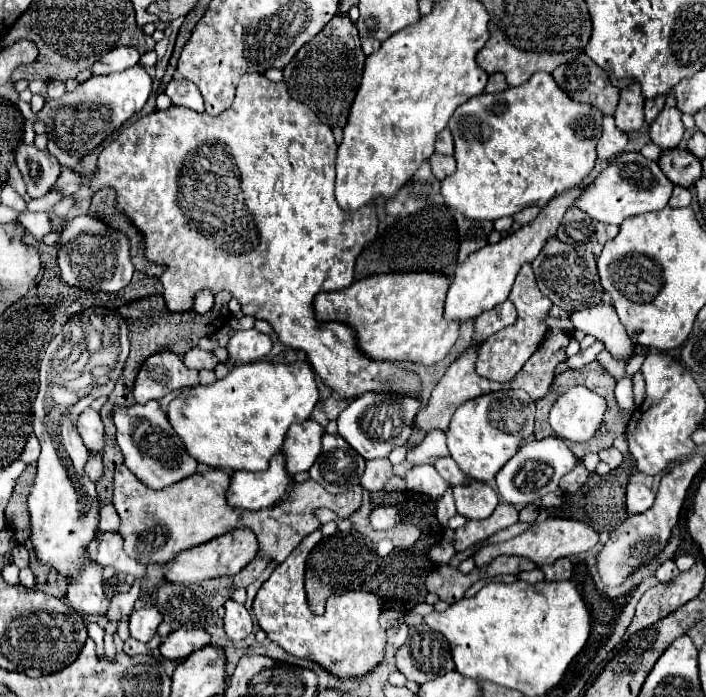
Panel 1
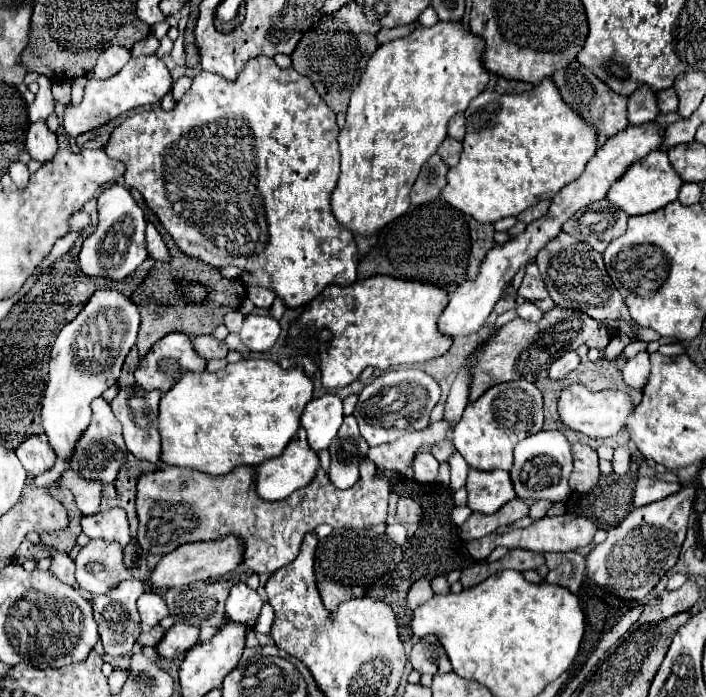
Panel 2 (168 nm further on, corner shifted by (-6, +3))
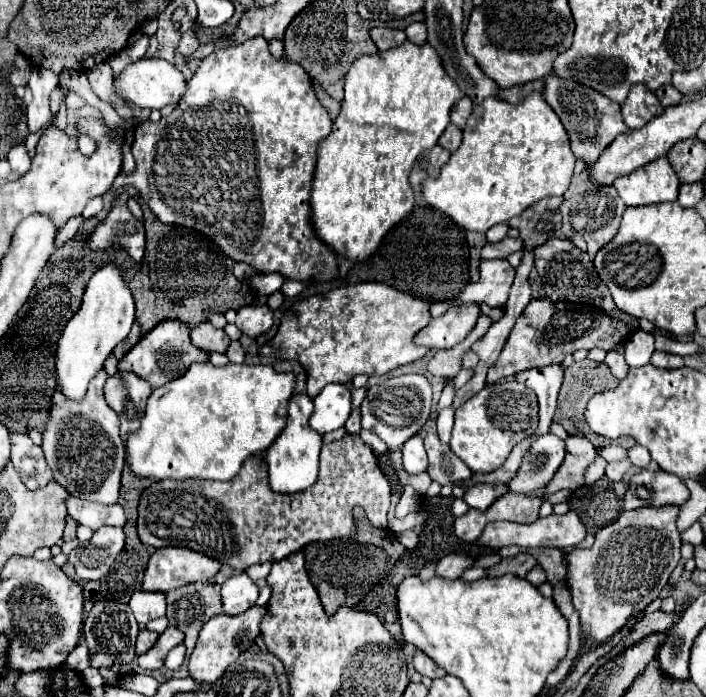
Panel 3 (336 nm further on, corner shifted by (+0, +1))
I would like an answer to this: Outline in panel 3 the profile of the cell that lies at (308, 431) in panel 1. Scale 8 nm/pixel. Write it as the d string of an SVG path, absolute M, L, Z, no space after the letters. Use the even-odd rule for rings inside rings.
M331 384L313 398L315 410L311 414L311 428L325 434L343 426L351 414L351 390L347 384Z

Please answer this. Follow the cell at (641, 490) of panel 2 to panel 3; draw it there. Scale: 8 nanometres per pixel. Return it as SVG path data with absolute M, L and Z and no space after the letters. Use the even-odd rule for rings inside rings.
M641 470L633 474L623 498L625 510L637 510L643 506L681 506L689 498L685 482L669 472Z

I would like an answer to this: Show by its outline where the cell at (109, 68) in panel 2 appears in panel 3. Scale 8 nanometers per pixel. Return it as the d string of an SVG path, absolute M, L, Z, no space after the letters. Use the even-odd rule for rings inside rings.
M101 62L93 68L87 70L87 78L89 78L89 84L93 88L93 92L107 104L111 104L115 108L115 112L121 116L121 118L129 118L133 122L131 126L131 132L135 130L137 126L137 118L133 114L133 110L129 108L127 102L121 102L121 98L117 98L115 90L113 90L113 70L109 68L107 62Z

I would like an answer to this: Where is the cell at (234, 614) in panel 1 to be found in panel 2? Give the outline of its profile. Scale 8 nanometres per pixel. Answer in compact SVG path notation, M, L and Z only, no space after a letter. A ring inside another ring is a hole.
M243 582L235 584L229 592L227 604L225 604L225 612L229 614L229 618L233 622L243 624L247 630L253 630L261 612L261 598L255 590L247 588Z

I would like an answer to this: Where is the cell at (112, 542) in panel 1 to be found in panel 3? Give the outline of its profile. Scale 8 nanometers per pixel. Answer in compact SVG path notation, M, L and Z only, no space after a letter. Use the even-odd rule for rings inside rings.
M69 496L65 506L71 518L75 518L79 524L85 524L93 530L101 526L123 526L125 524L125 512L119 504L105 506L105 504L95 504L95 502Z

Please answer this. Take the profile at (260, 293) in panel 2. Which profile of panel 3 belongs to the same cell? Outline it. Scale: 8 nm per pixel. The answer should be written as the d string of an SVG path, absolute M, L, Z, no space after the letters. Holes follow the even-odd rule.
M269 272L269 274L257 274L251 278L251 286L259 296L269 296L277 292L283 286L285 278L279 272Z

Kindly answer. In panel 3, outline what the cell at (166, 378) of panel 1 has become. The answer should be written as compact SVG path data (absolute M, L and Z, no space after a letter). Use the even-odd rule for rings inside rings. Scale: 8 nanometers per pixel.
M165 320L165 322L159 322L149 334L141 336L141 340L119 360L117 368L121 372L123 370L135 372L143 380L147 380L153 388L159 388L175 378L183 376L193 362L207 362L207 360L209 360L209 352L191 344L189 326L185 326L185 322Z

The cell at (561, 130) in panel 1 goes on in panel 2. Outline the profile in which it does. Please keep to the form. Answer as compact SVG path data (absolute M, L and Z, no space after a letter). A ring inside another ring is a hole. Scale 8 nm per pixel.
M545 78L531 92L523 94L497 94L485 90L471 100L465 110L463 154L459 164L449 168L447 186L441 190L441 196L453 208L473 216L475 220L493 224L505 216L519 216L523 210L541 200L551 200L565 184L581 176L585 164L595 152L595 124L587 124L587 120L583 120L573 108L563 104L563 98L551 78Z

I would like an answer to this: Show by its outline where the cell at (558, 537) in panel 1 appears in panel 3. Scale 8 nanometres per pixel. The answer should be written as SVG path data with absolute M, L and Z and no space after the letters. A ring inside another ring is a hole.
M567 512L563 516L551 514L547 518L539 518L533 524L515 524L515 522L489 522L479 538L479 542L483 546L489 548L503 548L503 546L521 546L521 548L541 548L541 546L551 546L551 548L559 548L563 552L575 548L583 538L585 538L585 526L579 520L579 516L575 512Z

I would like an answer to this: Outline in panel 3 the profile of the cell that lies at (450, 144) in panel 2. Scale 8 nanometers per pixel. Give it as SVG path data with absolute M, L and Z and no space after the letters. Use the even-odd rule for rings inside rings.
M449 124L445 128L445 132L441 134L441 138L439 138L439 144L445 146L449 152L455 152L459 148L459 144L461 144L461 138L463 138L463 132L457 126Z

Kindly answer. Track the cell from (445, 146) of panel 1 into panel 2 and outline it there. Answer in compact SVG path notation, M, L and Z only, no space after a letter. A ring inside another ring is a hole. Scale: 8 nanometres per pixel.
M457 114L457 116L453 116L453 118L449 120L447 134L449 134L449 138L463 140L463 134L465 134L465 122L463 122L463 114Z

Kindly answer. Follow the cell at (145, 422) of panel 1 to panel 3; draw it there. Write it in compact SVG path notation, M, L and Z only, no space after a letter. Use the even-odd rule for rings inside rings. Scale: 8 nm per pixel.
M115 372L105 382L105 400L121 418L121 438L127 440L129 432L135 432L145 410L145 402L151 394L149 382L137 378L133 372Z

